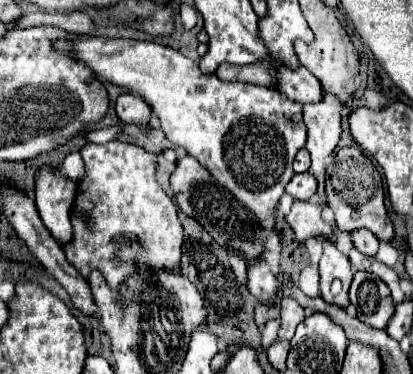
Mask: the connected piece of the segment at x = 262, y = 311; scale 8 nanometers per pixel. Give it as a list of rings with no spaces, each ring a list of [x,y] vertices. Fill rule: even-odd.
[[[258,303],[257,306],[255,307],[254,320],[258,326],[258,330],[260,334],[262,334],[262,331],[264,329],[267,320],[270,320],[272,318],[278,318],[278,317],[280,317],[279,305],[272,307],[272,311],[268,311],[268,308],[261,303]]]

